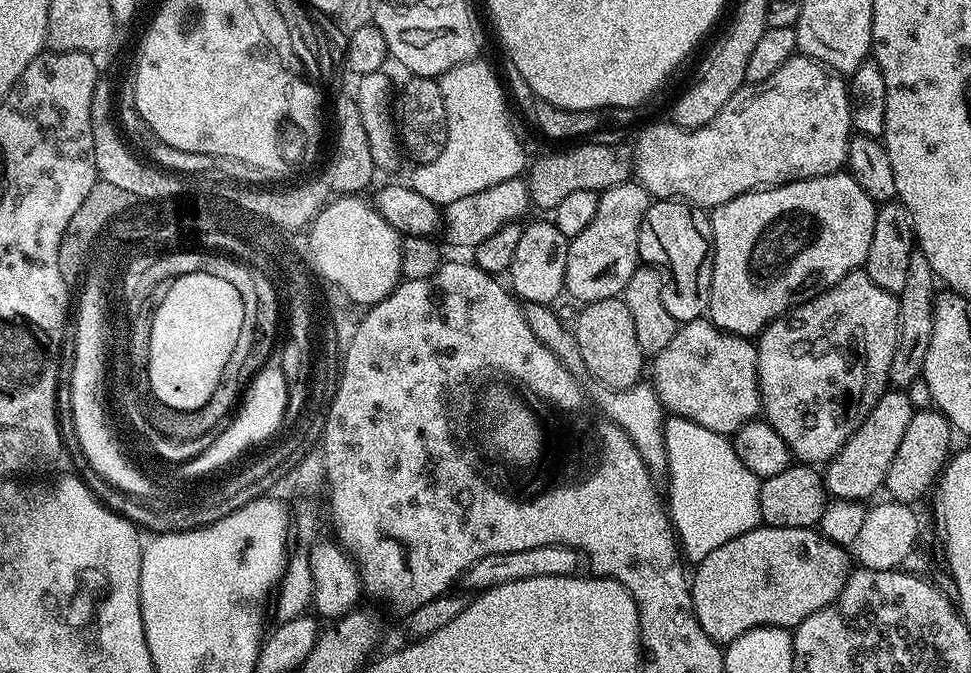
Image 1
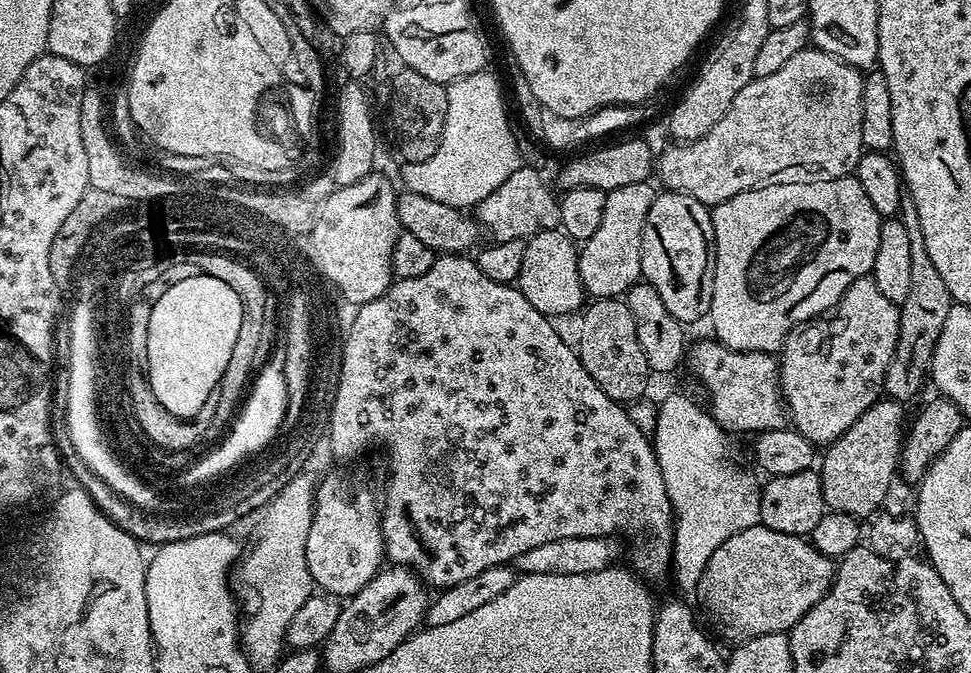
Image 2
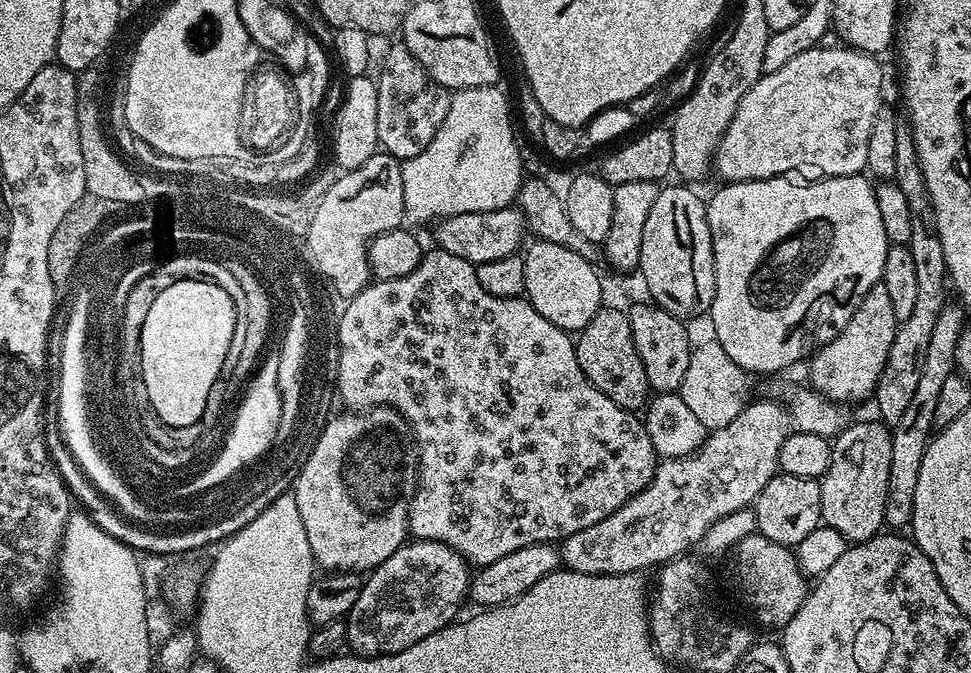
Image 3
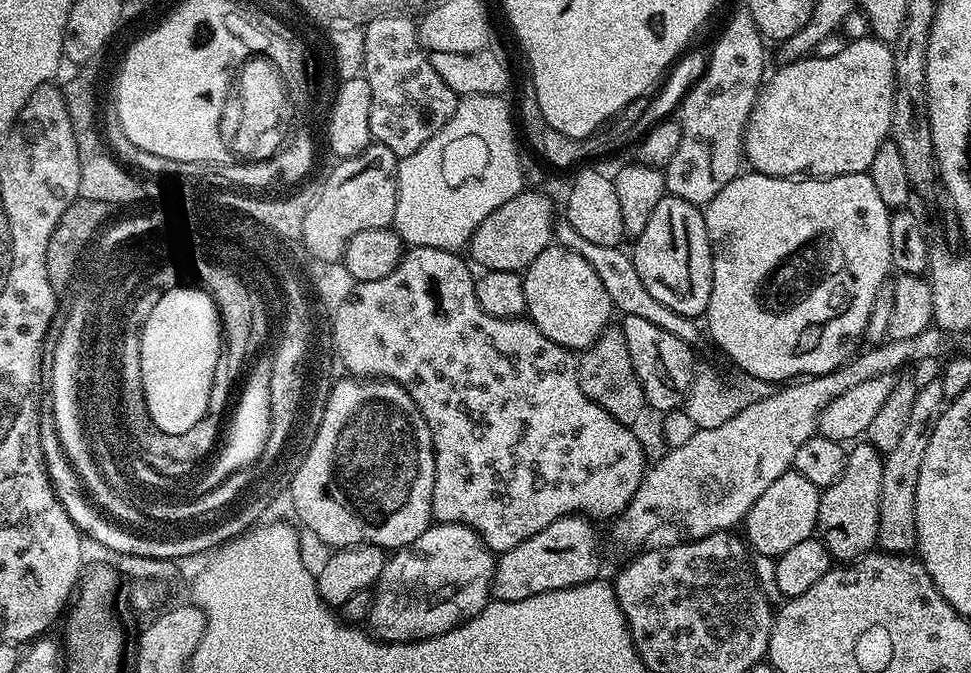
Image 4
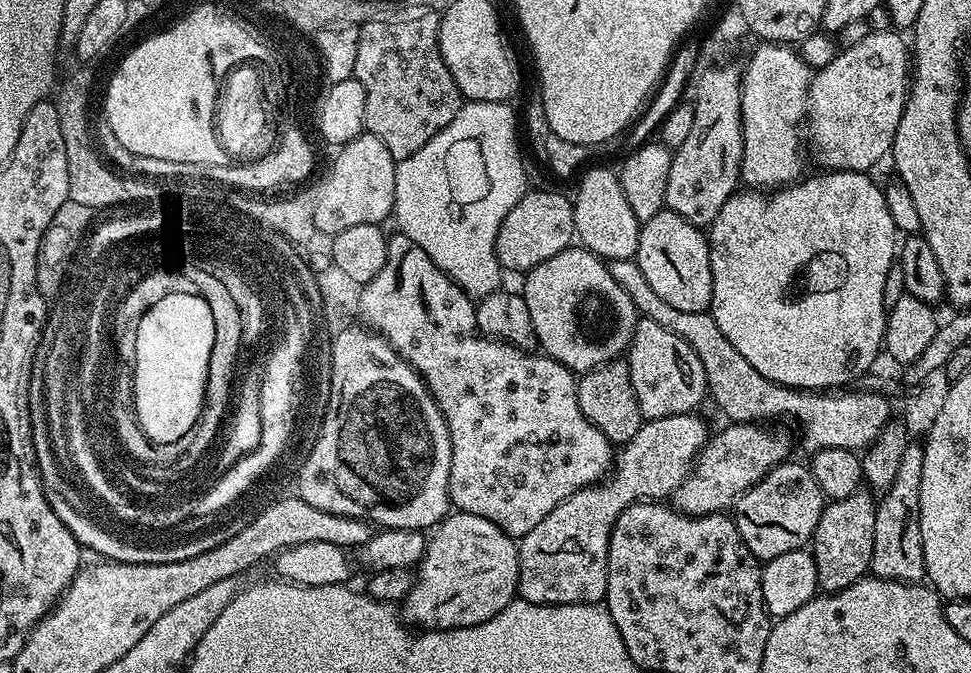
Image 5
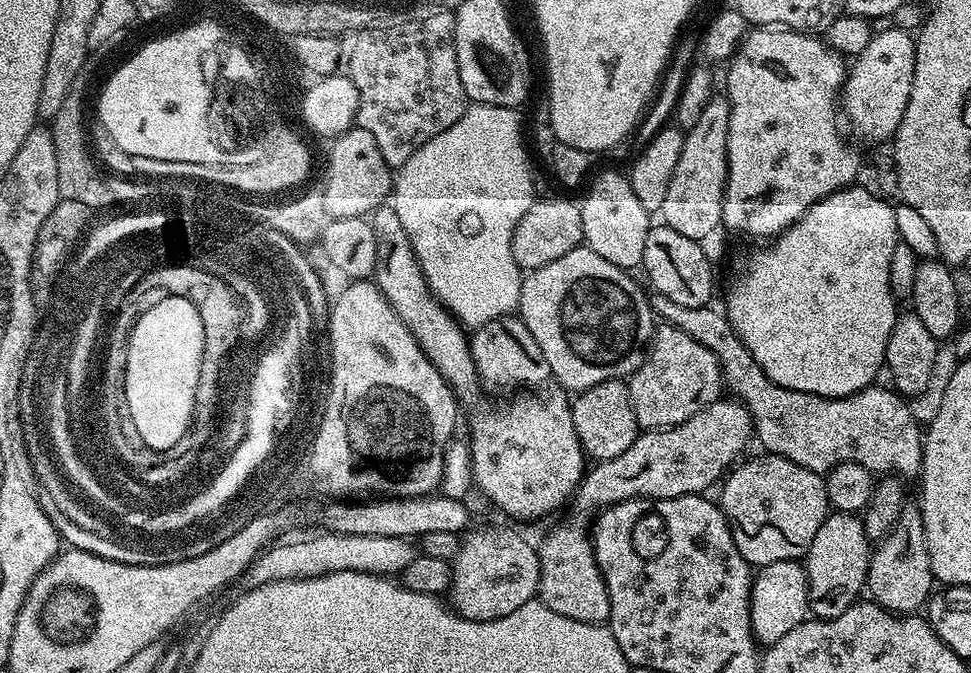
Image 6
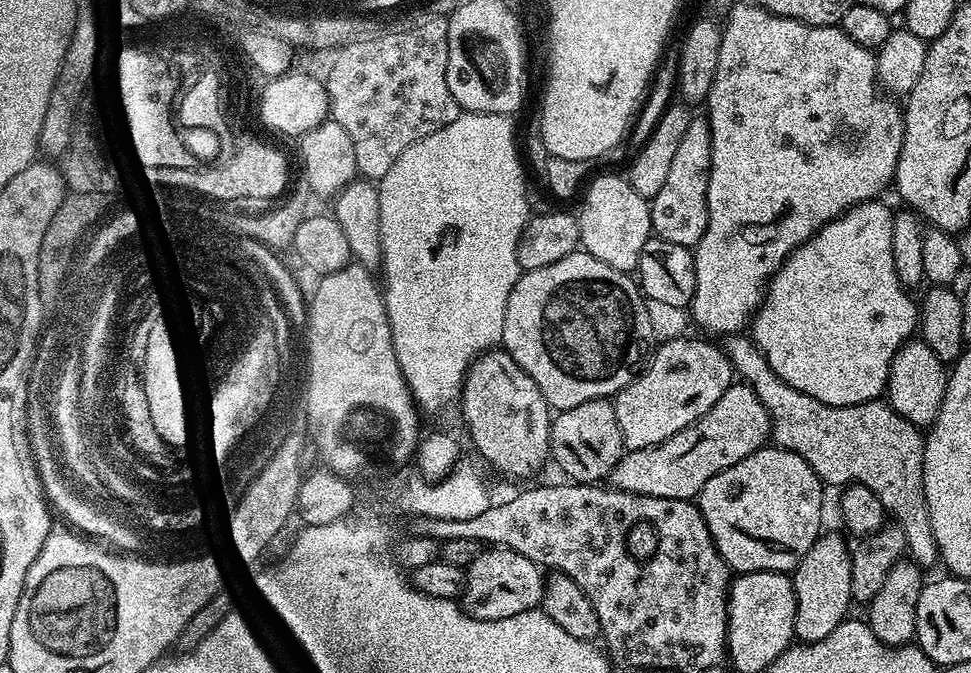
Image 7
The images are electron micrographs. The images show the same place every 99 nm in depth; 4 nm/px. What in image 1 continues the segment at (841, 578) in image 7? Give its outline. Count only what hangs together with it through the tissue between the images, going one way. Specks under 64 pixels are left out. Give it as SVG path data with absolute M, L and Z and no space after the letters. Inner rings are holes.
M885 390L880 395L878 402L866 414L862 426L858 426L836 455L827 461L826 487L833 497L864 500L883 489L886 470L890 470L890 461L906 434L906 426L910 426L913 411L907 391Z

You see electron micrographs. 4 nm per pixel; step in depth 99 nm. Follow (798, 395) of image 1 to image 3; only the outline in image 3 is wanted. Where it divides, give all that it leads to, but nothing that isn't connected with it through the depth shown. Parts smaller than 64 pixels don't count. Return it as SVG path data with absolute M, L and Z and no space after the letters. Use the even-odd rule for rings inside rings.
M883 282L874 287L862 298L854 318L842 330L839 336L811 353L812 384L811 387L827 400L835 400L837 404L855 406L859 400L873 395L876 383L886 366L886 358L890 358L890 346L894 346L894 334L898 321L894 314L894 305L890 302L890 294L886 294Z

